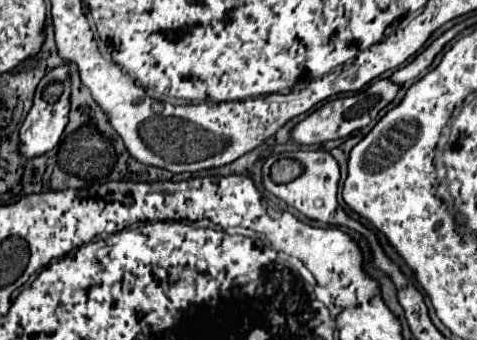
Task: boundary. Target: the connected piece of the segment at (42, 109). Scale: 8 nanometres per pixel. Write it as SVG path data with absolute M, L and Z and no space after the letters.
M67 84L59 100L51 104L45 102L41 94L34 95L33 108L21 126L19 150L23 156L41 156L55 148L69 122L69 96L71 84Z

